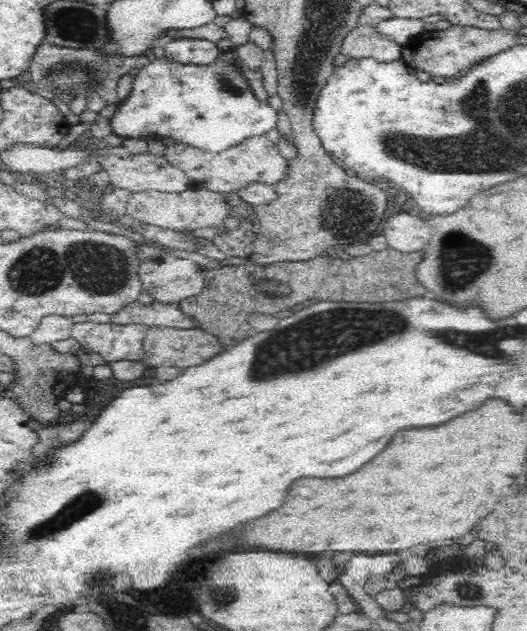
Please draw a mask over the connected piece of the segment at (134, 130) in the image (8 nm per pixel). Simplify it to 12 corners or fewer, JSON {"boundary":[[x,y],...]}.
{"boundary":[[231,61],[142,67],[122,138],[219,153],[277,125]]}

